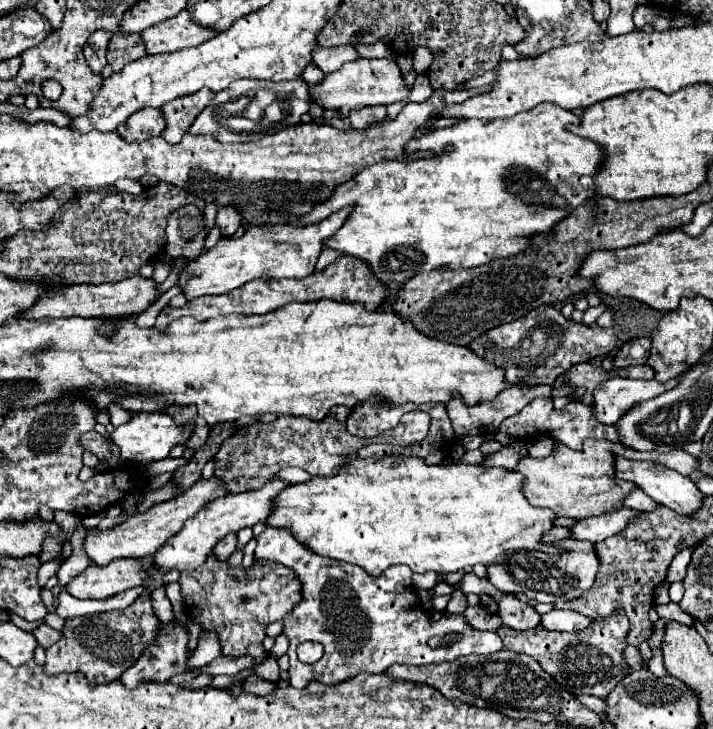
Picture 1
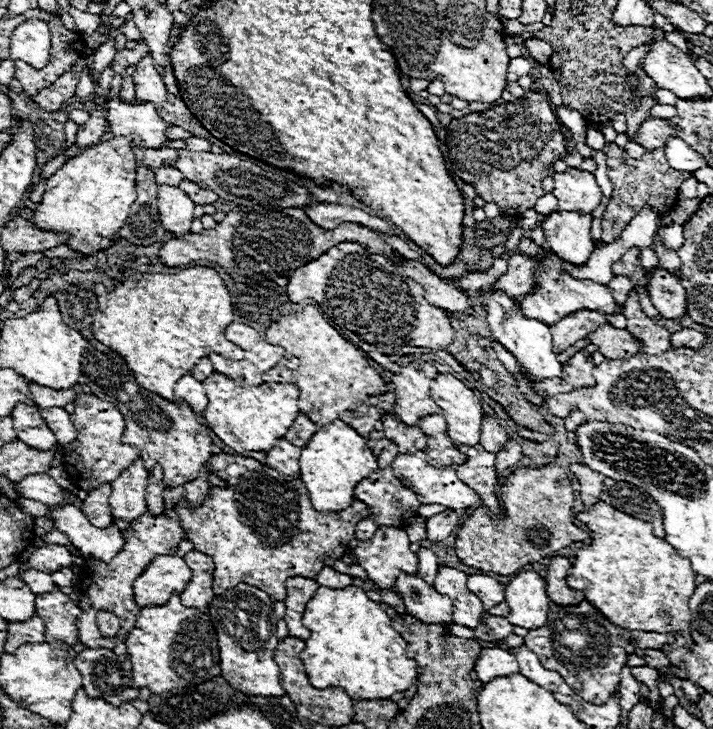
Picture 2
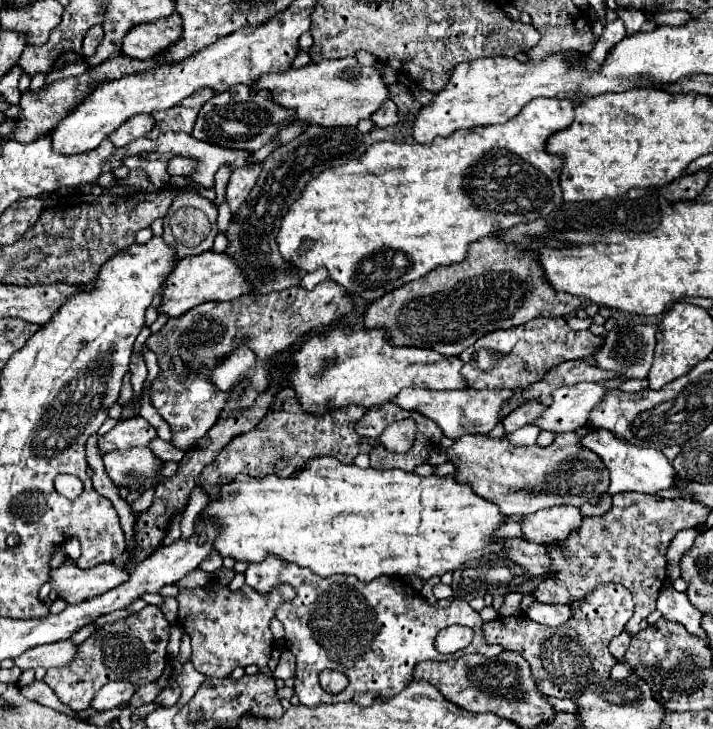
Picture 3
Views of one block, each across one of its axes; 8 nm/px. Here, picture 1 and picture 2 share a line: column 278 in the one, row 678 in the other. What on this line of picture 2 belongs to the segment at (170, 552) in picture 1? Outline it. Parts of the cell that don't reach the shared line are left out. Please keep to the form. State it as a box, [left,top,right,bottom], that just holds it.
[474,648,518,682]

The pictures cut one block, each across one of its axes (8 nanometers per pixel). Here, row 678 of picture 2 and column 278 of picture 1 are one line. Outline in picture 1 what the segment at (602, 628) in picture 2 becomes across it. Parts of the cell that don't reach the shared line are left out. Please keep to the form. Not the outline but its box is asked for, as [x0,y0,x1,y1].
[178,556,302,664]

